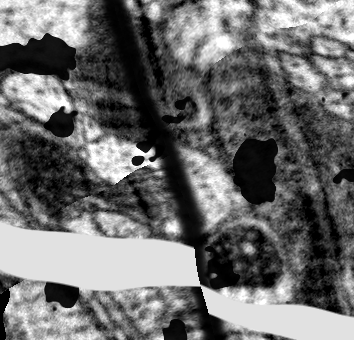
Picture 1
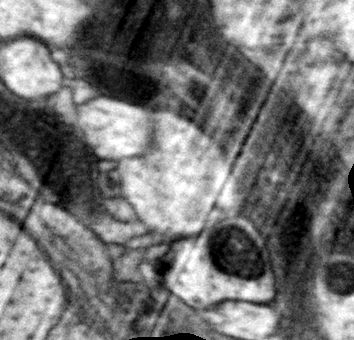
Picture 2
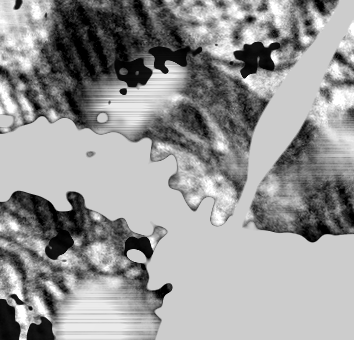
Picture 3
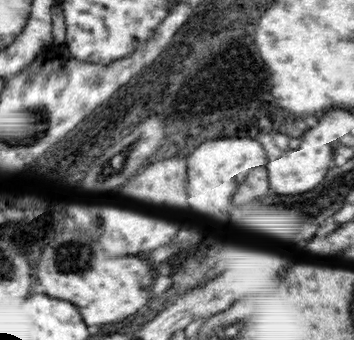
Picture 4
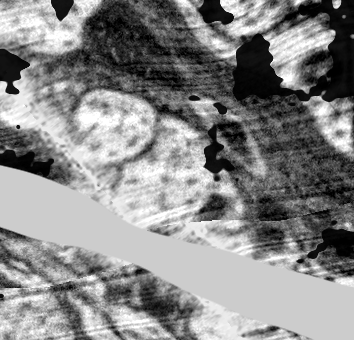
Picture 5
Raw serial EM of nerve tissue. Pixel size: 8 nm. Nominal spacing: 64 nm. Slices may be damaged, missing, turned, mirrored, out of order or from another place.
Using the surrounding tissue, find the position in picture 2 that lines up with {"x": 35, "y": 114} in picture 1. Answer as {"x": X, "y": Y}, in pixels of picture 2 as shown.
{"x": 16, "y": 86}

